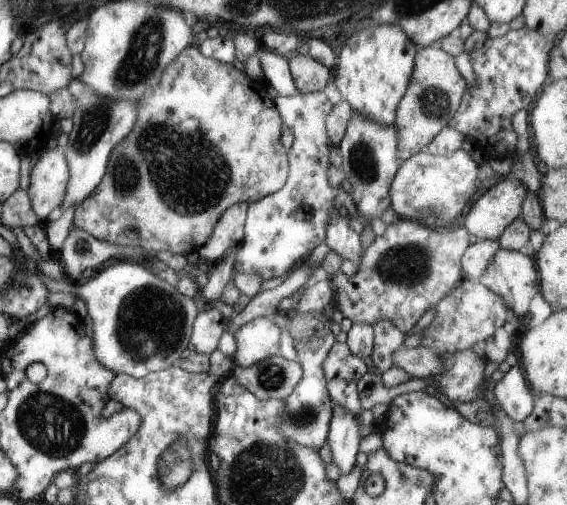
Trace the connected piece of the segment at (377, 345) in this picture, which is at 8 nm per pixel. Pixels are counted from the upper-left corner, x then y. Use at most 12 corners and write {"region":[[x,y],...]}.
{"region":[[384,320],[373,324],[371,371],[380,375],[395,365],[393,353],[405,333]]}

